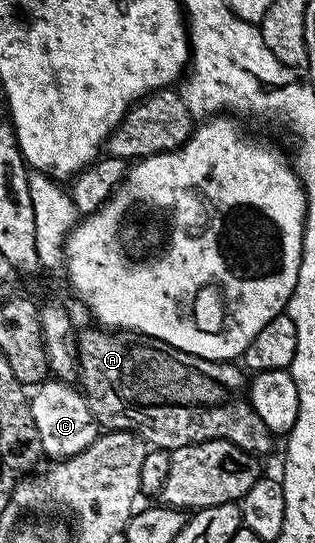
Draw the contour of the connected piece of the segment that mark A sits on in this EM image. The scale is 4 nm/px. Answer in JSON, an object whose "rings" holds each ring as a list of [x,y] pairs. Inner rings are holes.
{"rings":[[[80,330],[77,335],[78,382],[83,394],[87,396],[87,404],[91,406],[95,422],[100,428],[107,431],[133,429],[134,433],[152,448],[170,452],[185,445],[214,439],[227,439],[256,457],[263,457],[270,449],[272,432],[268,431],[265,421],[257,417],[257,409],[253,409],[249,398],[249,387],[245,382],[244,372],[234,362],[193,357],[193,353],[185,353],[181,349],[165,345],[165,341],[157,341],[153,337],[142,335],[140,331],[94,330]]]}

